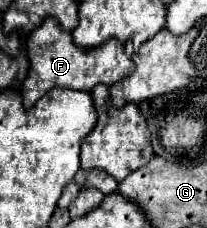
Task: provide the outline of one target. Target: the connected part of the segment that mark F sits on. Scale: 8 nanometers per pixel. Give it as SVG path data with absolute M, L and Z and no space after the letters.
M43 21L43 25L39 25L35 31L29 33L27 57L29 57L29 73L21 85L21 97L25 109L31 109L33 103L37 103L37 99L41 99L53 87L67 87L79 91L91 91L99 83L111 87L123 77L129 77L135 69L135 63L125 55L123 45L117 45L117 41L109 41L109 45L93 49L93 53L81 53L81 49L73 45L71 35L65 37L65 33L61 33L61 29L53 25L53 21Z

